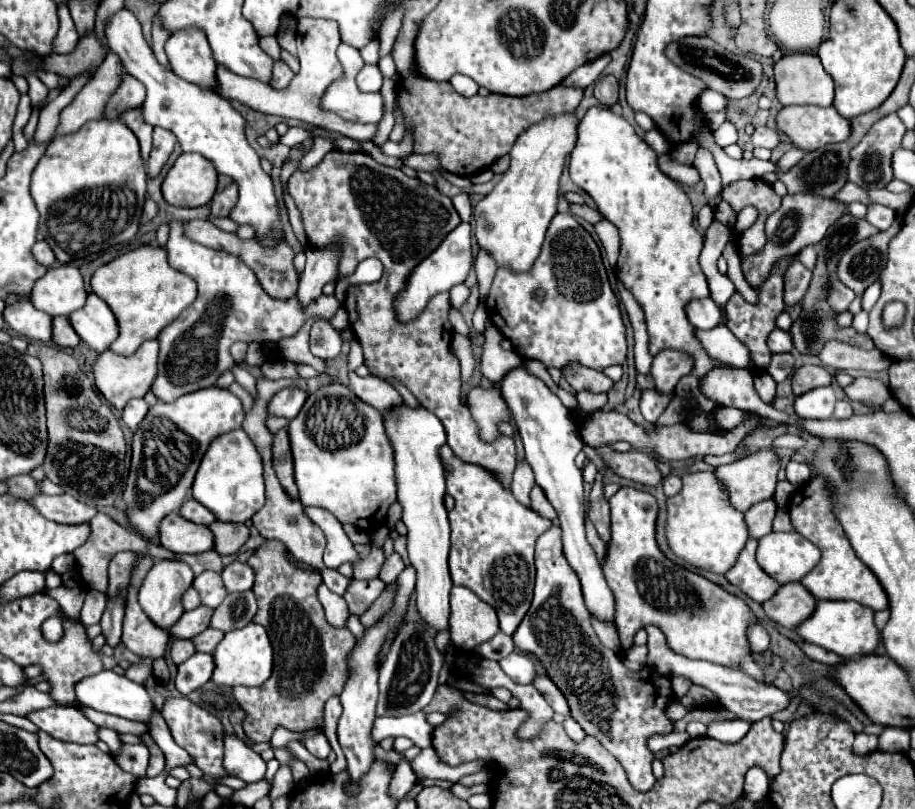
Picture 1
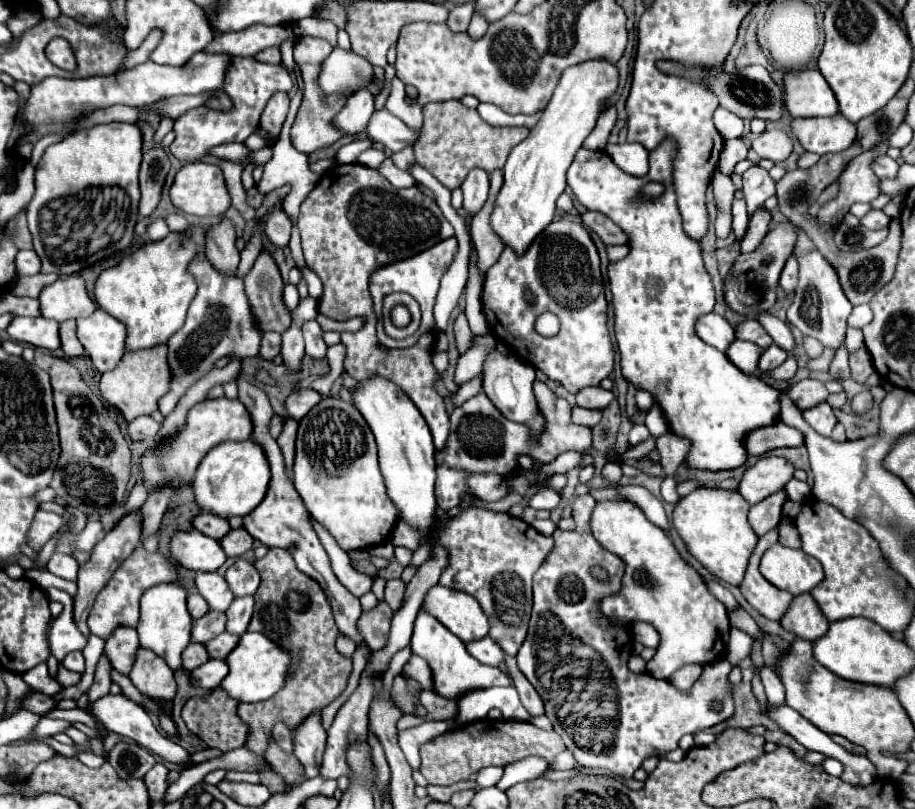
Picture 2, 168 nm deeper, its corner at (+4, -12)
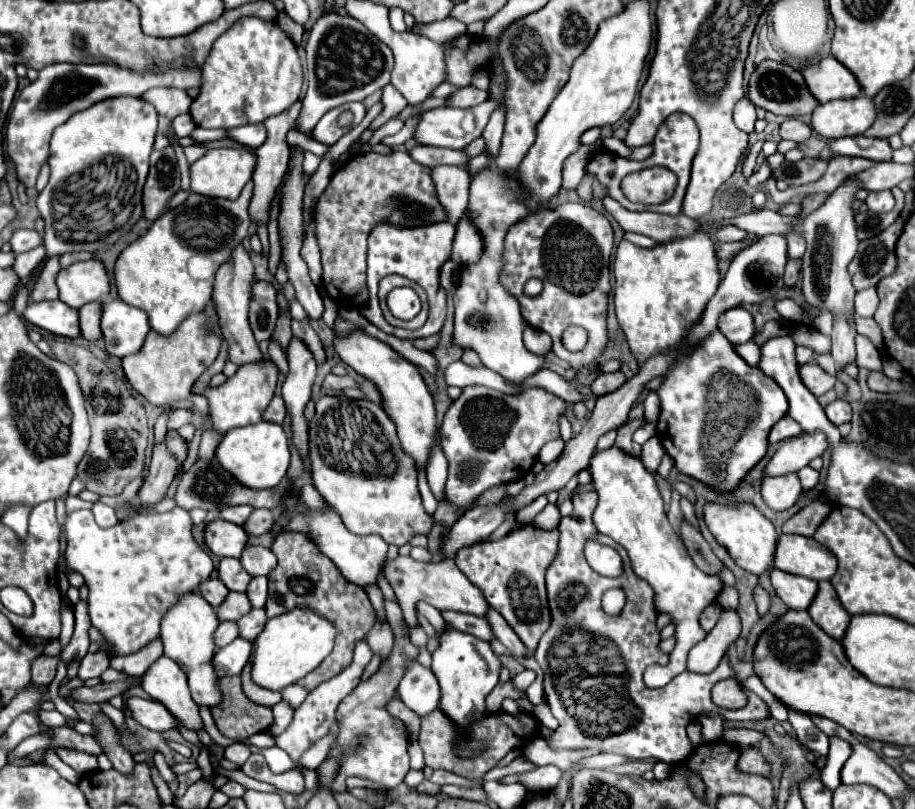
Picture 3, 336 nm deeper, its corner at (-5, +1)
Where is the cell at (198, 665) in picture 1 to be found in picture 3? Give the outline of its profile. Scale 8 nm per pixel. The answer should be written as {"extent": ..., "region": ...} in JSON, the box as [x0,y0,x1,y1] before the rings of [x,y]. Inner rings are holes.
{"extent":[214,638,252,678],"region":[[[236,638],[228,646],[220,648],[214,656],[214,670],[220,678],[224,676],[236,676],[246,666],[248,658],[252,654],[252,642],[244,638]]]}

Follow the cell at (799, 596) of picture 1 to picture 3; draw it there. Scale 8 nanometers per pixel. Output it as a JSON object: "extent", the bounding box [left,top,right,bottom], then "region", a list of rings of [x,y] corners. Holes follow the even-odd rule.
{"extent":[808,582,850,640],"region":[[[820,582],[820,590],[816,594],[816,600],[808,608],[812,620],[832,638],[842,640],[846,634],[846,628],[850,624],[850,614],[840,604],[836,590],[830,582]]]}

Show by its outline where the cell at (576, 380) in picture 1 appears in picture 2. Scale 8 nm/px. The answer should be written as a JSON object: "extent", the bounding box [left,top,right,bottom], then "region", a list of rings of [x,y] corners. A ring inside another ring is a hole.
{"extent":[575,387,613,409],"region":[[[587,387],[587,389],[581,389],[575,397],[577,397],[577,405],[579,405],[579,407],[605,409],[605,407],[611,403],[613,393],[601,389],[601,387]]]}

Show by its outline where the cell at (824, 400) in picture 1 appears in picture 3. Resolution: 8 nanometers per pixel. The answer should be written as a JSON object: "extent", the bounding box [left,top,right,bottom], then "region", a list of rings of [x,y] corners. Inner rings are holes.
{"extent":[826,400,852,426],"region":[[[834,400],[832,404],[826,406],[826,416],[832,424],[840,426],[844,422],[850,422],[852,420],[852,408],[846,400]]]}

